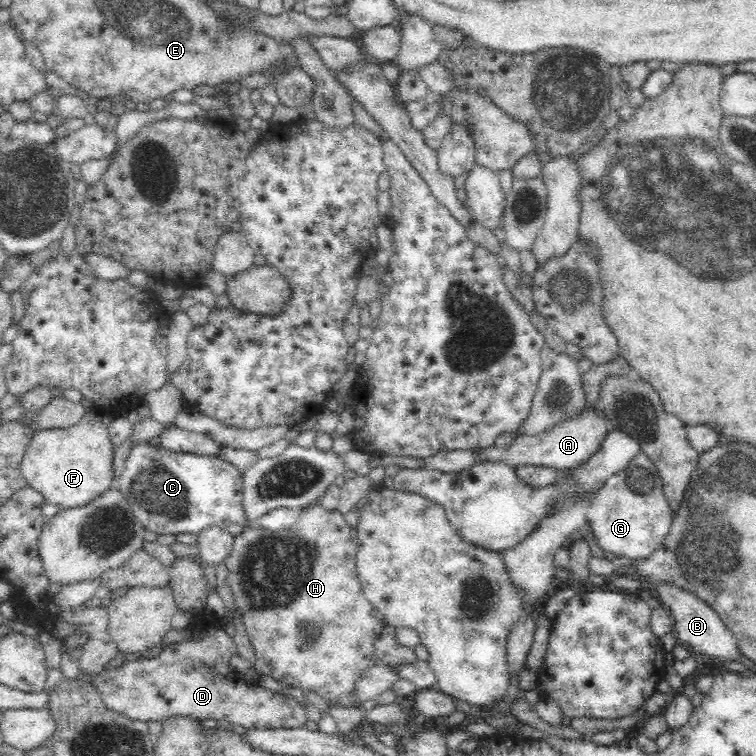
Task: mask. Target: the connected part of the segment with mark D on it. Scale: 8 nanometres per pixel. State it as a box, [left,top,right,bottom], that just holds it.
[92,610,307,730]

